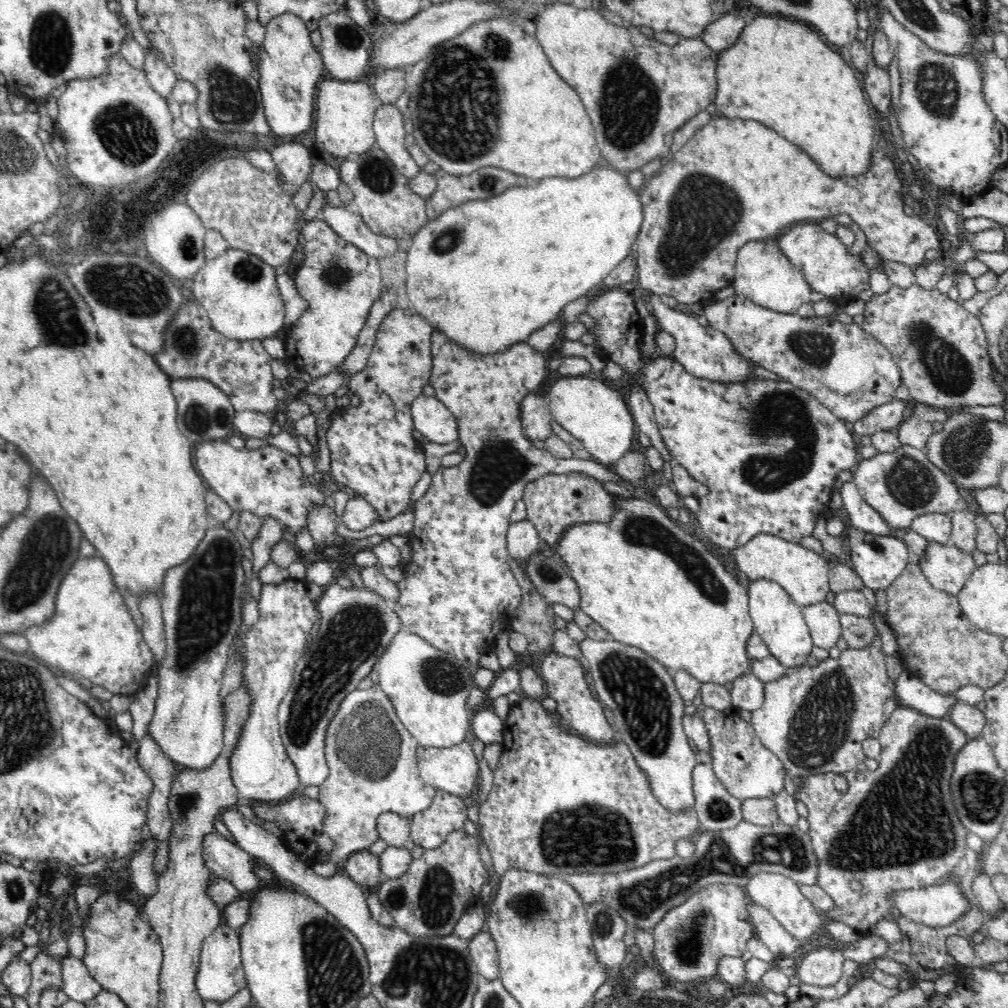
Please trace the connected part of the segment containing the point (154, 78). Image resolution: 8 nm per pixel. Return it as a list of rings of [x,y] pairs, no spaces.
[[[152,45],[152,52],[145,53],[145,65],[144,73],[146,73],[146,78],[152,85],[152,88],[160,95],[163,96],[168,101],[171,98],[167,98],[172,94],[172,88],[174,84],[178,81],[176,73],[168,66],[168,64],[163,60],[162,55],[157,52],[157,49]]]

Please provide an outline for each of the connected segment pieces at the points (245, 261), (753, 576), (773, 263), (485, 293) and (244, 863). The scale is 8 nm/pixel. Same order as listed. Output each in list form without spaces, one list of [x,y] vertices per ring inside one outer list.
[[[229,248],[220,257],[205,262],[193,279],[192,293],[206,309],[217,332],[232,340],[263,341],[288,328],[284,300],[278,289],[278,272],[279,269],[266,265],[252,253]]]
[[[764,533],[754,536],[753,540],[733,551],[738,570],[742,574],[746,574],[749,582],[758,579],[774,580],[786,590],[786,593],[801,608],[826,600],[826,594],[831,590],[828,559],[819,553],[804,548],[799,543],[792,543],[780,539],[778,536]]]
[[[774,238],[766,241],[752,240],[740,248],[731,286],[736,289],[736,294],[775,312],[794,314],[802,304],[811,303],[811,287],[801,270],[795,268],[782,253]]]
[[[602,163],[600,167],[590,171],[590,174],[572,180],[566,177],[546,177],[530,186],[514,186],[494,198],[472,200],[456,208],[446,208],[442,214],[438,214],[438,218],[429,219],[426,226],[418,228],[418,232],[412,236],[411,247],[406,251],[401,263],[407,271],[407,295],[414,305],[414,310],[416,309],[424,320],[434,325],[434,331],[442,332],[460,347],[480,354],[503,353],[513,344],[526,341],[546,324],[555,322],[566,305],[580,297],[590,296],[595,288],[601,286],[621,262],[627,260],[634,252],[634,242],[638,238],[642,220],[644,220],[644,207],[640,201],[639,189],[632,188],[626,179],[626,174],[614,169],[610,164]]]
[[[208,832],[202,840],[204,864],[241,892],[252,892],[265,884],[256,877],[252,856],[218,832]]]

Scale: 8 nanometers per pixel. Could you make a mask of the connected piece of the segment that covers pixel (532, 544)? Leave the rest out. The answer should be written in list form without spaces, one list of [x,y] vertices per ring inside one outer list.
[[[528,520],[510,522],[507,532],[507,551],[521,565],[541,550],[543,543],[536,527]]]

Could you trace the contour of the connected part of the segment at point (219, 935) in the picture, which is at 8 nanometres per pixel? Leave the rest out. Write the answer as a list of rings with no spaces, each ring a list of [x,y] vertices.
[[[224,922],[220,924],[202,942],[199,961],[200,964],[198,974],[195,978],[195,985],[203,1002],[206,1002],[206,1000],[214,1000],[214,1002],[222,1004],[224,1000],[232,998],[242,988],[246,988],[246,973],[242,972],[240,937],[238,937],[237,929],[228,926]]]

